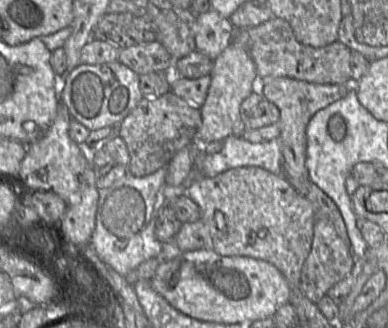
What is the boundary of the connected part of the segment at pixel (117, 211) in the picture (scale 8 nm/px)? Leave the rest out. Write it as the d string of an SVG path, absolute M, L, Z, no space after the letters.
M165 165L144 177L127 174L110 187L99 190L90 244L99 258L123 277L147 259L159 256L162 242L155 235L158 214L169 200L185 193L186 185L174 187L166 183L167 168Z

